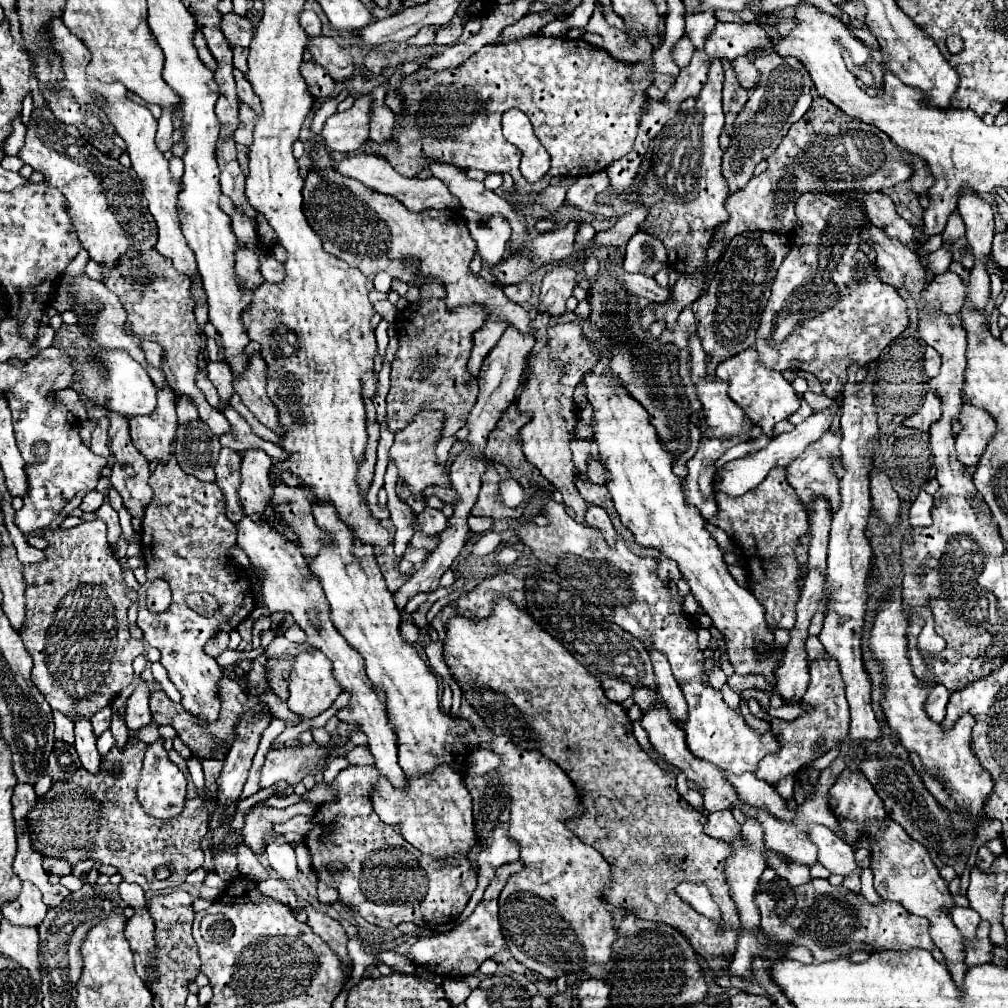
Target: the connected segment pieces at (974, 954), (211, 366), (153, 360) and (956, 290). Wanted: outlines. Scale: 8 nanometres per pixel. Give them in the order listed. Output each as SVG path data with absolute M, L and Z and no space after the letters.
M986 920L980 922L976 938L974 940L964 940L964 952L966 952L966 966L976 966L976 964L984 964L984 962L992 962L994 958L994 946L988 938L990 932L990 924Z
M208 360L206 372L208 372L210 382L212 382L214 388L218 390L218 396L220 396L220 410L222 410L224 402L228 402L230 396L232 396L232 392L234 392L234 388L232 388L232 370L230 370L230 366L228 366L226 362L220 364L220 362Z
M142 342L142 350L146 354L148 366L160 368L160 358L162 358L162 348L156 342Z
M950 270L944 274L938 274L932 278L932 282L926 286L922 296L934 310L942 310L946 314L958 314L965 301L967 287L958 274L952 274Z

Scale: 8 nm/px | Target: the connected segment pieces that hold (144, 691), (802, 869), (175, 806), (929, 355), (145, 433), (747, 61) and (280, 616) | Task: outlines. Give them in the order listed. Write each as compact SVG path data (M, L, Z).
M142 676L138 678L134 692L128 696L124 720L126 720L126 726L130 732L134 732L142 726L148 726L152 722L150 708L148 708L148 684Z
M770 850L766 854L766 858L768 858L768 866L772 866L780 878L788 880L790 886L800 886L800 884L806 884L810 880L810 872L808 872L806 866L788 864L782 856L778 856L778 854L770 852Z
M162 742L150 744L148 750L146 750L146 756L144 756L144 766L142 766L140 780L138 780L138 802L142 804L144 812L154 816L154 818L168 820L168 818L182 812L184 798L186 798L186 778L184 778L184 774L180 772L180 768L174 762L170 762L168 752L164 750Z
M926 346L926 352L924 352L924 370L926 370L926 374L928 374L928 378L934 378L936 374L938 374L938 370L940 370L940 356L938 356L938 352L934 350L934 348L930 348L930 346Z
M166 386L158 388L158 404L150 416L130 416L130 436L132 444L152 460L168 460L170 458L170 442L176 436L176 410L174 410L176 394Z
M746 54L746 56L740 56L738 60L732 62L732 66L738 74L738 82L744 88L754 88L754 84L758 84L758 70L752 64L754 56L760 56L760 54Z
M276 612L276 614L270 614L268 618L272 620L272 628L270 630L276 636L284 636L284 632L294 624L294 618L290 614L286 614L286 612Z

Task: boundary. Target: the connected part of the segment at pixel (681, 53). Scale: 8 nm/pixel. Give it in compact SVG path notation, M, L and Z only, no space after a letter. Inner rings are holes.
M682 36L680 40L678 40L678 44L674 46L674 62L680 66L680 68L684 68L686 64L690 64L690 58L692 58L692 54L694 54L694 44L690 42L690 38L686 38L686 36Z

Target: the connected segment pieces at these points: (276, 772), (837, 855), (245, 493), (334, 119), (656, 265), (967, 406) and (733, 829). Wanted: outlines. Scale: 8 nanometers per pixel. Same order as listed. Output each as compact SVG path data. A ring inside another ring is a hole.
M332 740L322 748L312 742L308 746L296 744L270 750L260 770L260 788L270 788L278 780L284 780L294 786L302 780L302 776L316 774L316 770L324 768L324 760L330 754L330 746L334 746Z
M814 824L808 830L808 838L820 850L818 862L824 868L828 868L832 874L846 876L854 868L858 868L858 864L854 862L854 848L850 844L846 844L842 838L838 838L830 828L826 828L822 824Z
M250 448L242 454L238 498L242 502L244 512L254 516L254 520L264 516L264 506L272 494L272 486L268 478L270 466L272 466L272 458L260 448Z
M360 96L350 110L332 114L322 128L322 144L332 152L352 154L368 140L370 98Z
M638 230L626 244L624 270L656 276L656 272L668 268L668 264L658 258L666 258L666 246L662 240L658 240L658 236L650 236L644 230Z
M966 396L962 404L962 418L958 422L962 430L956 436L956 456L964 466L976 466L986 442L996 432L996 422L986 410L970 404Z
M716 810L708 814L708 820L704 824L704 832L718 840L730 840L734 834L740 832L738 822L734 820L730 810Z

